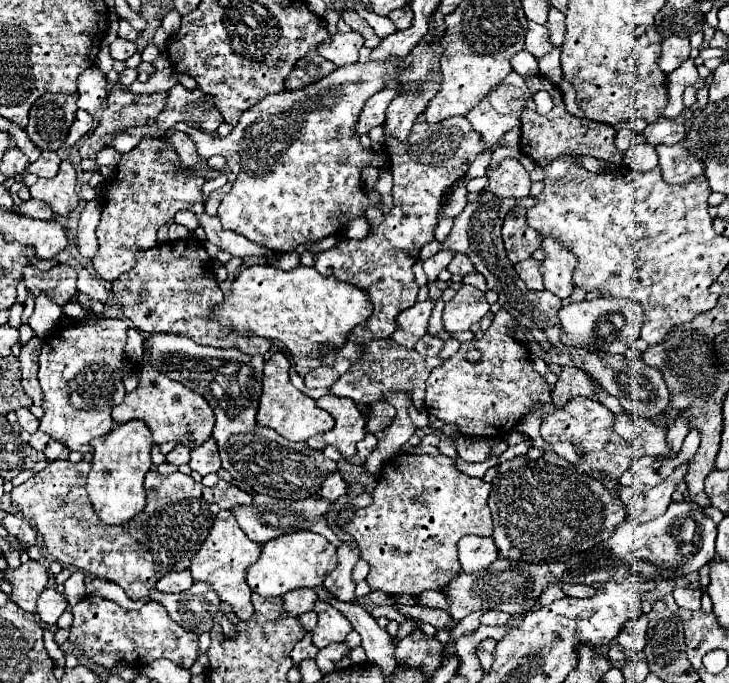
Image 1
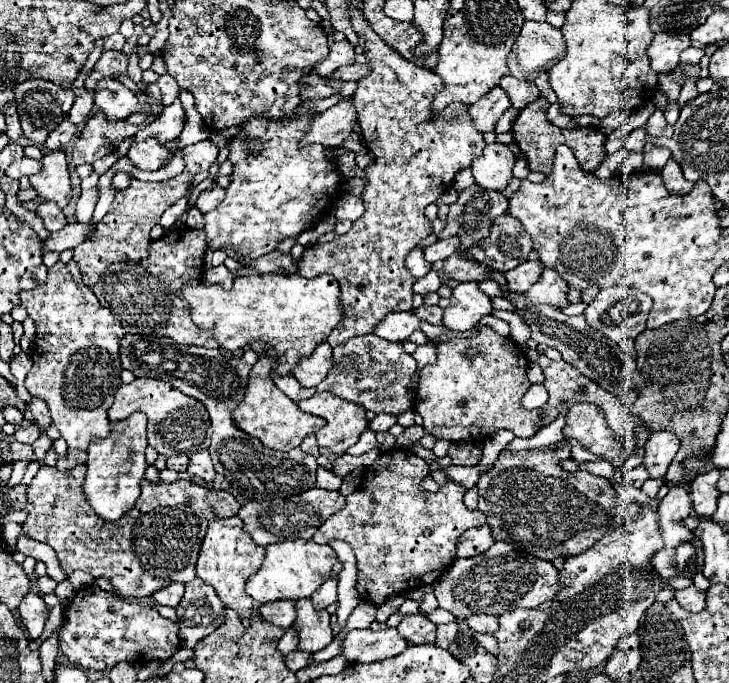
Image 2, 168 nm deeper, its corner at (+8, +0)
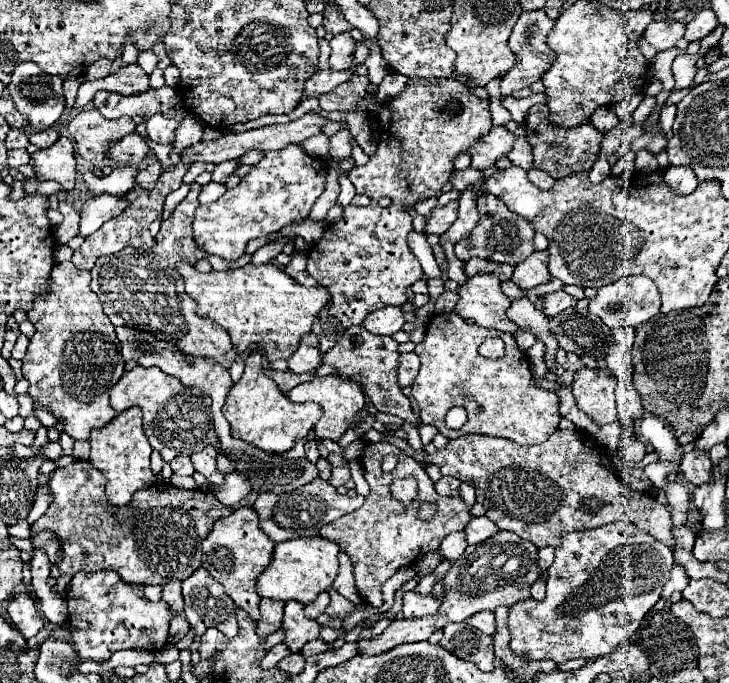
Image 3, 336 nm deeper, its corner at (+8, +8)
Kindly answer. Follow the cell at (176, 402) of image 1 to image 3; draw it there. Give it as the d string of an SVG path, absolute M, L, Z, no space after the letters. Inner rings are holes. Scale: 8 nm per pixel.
M135 367L127 371L117 385L111 389L111 407L115 411L125 411L129 407L143 409L143 428L151 447L161 453L165 463L179 455L193 455L203 451L207 445L217 447L217 433L213 427L211 399L197 387L185 387L179 379L165 375L155 367Z

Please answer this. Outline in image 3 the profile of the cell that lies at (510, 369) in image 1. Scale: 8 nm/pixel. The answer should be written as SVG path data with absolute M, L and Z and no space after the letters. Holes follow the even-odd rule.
M437 313L431 317L425 339L415 347L415 353L421 359L421 367L411 385L411 395L419 405L421 421L435 425L441 435L449 439L461 435L487 435L511 439L519 445L537 445L557 431L561 421L559 397L553 391L537 387L529 359L517 347L511 333L467 325L457 313ZM487 337L499 337L505 341L505 357L493 361L477 353ZM457 405L467 409L469 421L459 431L453 431L445 425L445 415Z

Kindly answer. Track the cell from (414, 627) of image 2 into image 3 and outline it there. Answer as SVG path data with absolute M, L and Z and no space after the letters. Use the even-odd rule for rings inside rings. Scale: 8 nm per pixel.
M407 591L403 595L403 617L427 617L435 615L443 599L433 595L421 595L417 591Z

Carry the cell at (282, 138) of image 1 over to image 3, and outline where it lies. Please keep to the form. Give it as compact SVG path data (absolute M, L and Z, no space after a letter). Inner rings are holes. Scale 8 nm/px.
M299 145L285 147L283 151L267 151L265 157L253 167L253 171L241 179L241 183L235 189L229 189L223 197L219 197L215 203L201 205L195 211L195 221L193 221L193 231L195 231L195 241L197 245L207 251L209 255L219 255L223 259L235 261L245 253L245 245L255 239L255 237L265 237L269 233L279 231L281 227L301 221L309 215L315 199L323 193L325 189L325 175L327 169L321 159L309 157Z

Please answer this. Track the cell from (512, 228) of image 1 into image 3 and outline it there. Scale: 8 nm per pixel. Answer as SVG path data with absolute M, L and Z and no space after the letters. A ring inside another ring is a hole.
M483 193L477 199L477 207L479 207L477 227L471 231L469 237L461 239L455 245L455 253L461 261L469 261L471 257L481 257L481 259L489 259L495 263L517 265L517 263L525 261L535 251L535 247L533 247L533 225L527 219L509 211L501 199Z

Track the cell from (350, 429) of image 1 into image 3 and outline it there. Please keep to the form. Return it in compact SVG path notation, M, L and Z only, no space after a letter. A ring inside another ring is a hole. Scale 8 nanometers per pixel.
M325 375L325 377L313 377L307 383L301 383L297 387L293 387L287 397L293 403L303 403L303 401L313 401L323 409L323 417L317 421L315 425L315 435L321 439L331 439L331 441L339 441L341 435L347 431L347 427L353 423L353 417L363 409L365 405L365 395L361 391L361 387L351 381L351 379L343 379L337 375Z

